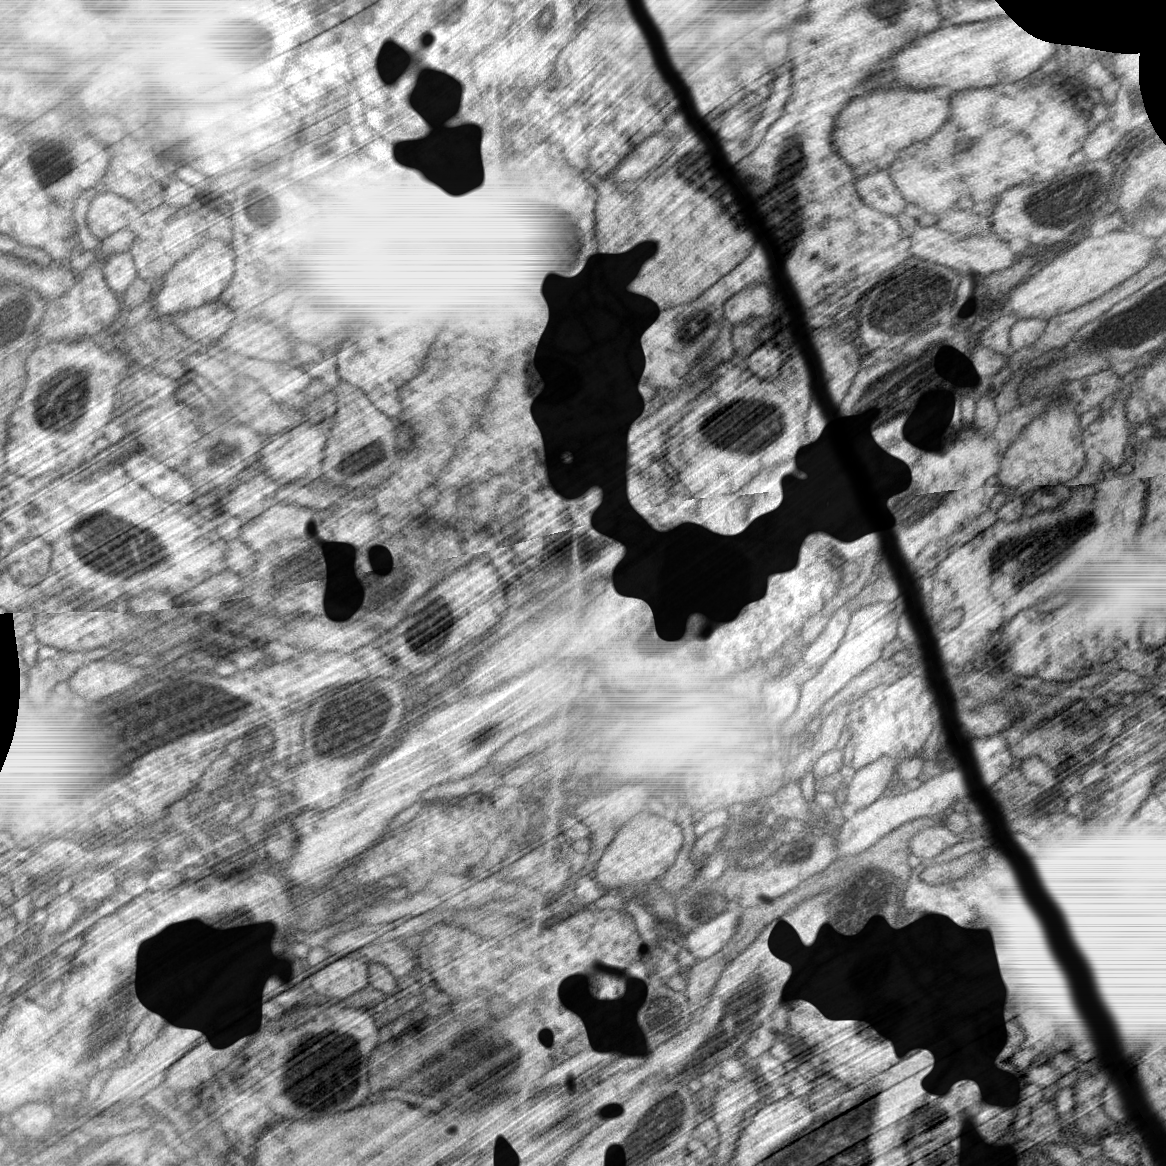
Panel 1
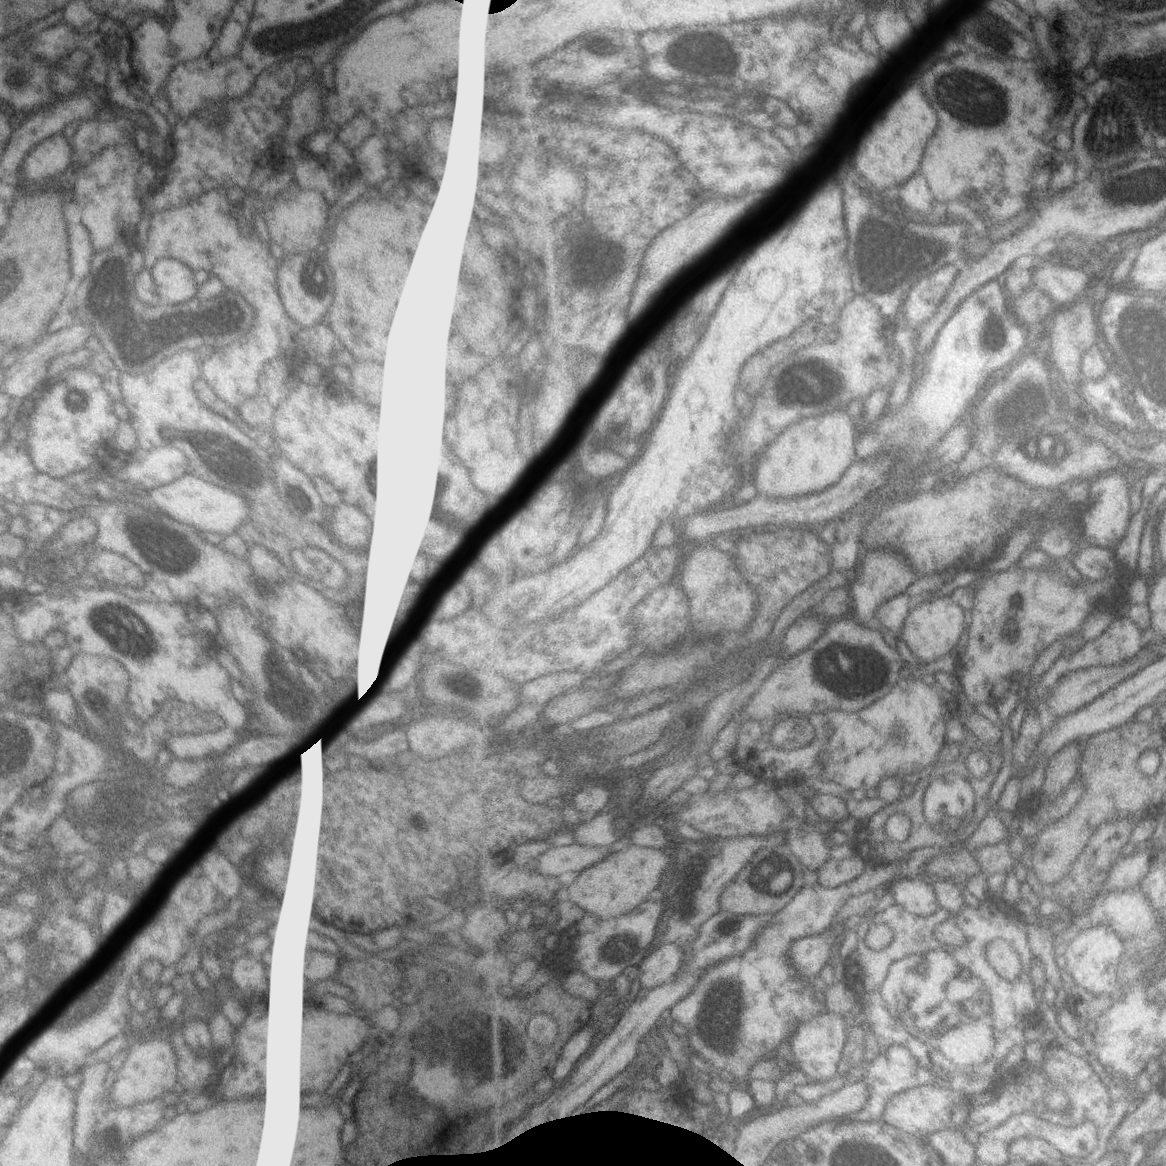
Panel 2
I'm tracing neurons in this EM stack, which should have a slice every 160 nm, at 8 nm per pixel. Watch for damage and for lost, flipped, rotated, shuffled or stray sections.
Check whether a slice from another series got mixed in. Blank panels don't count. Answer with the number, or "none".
none

